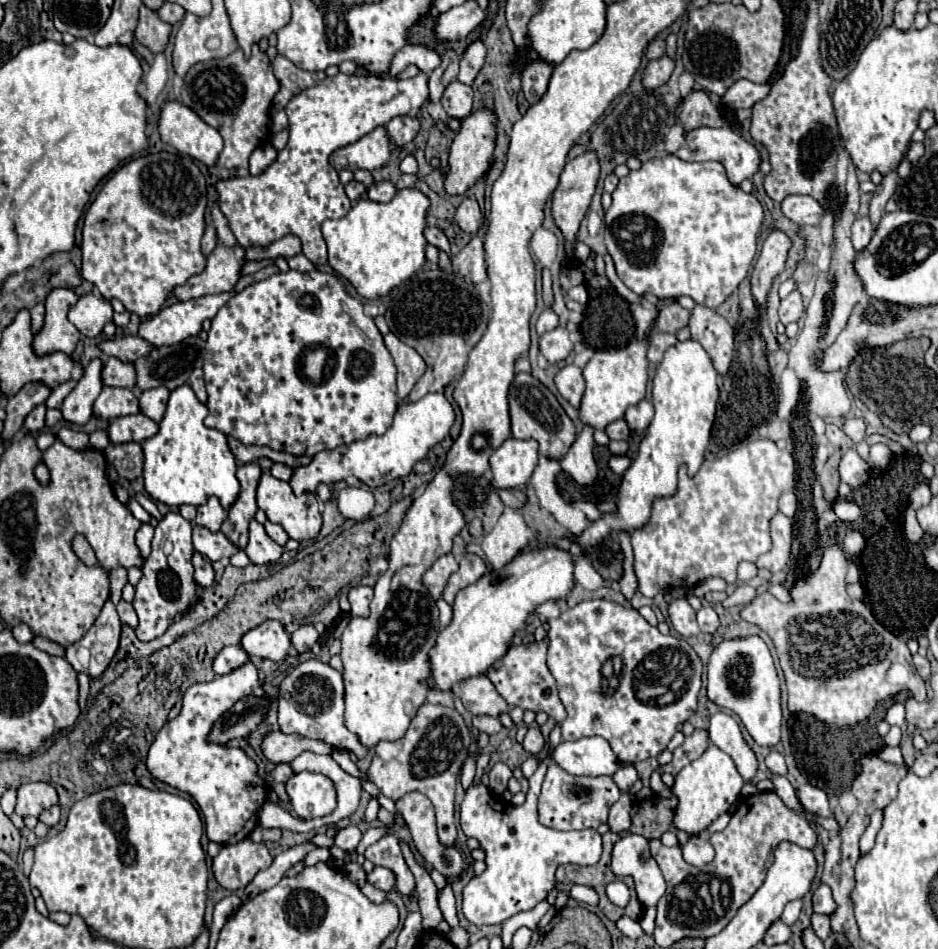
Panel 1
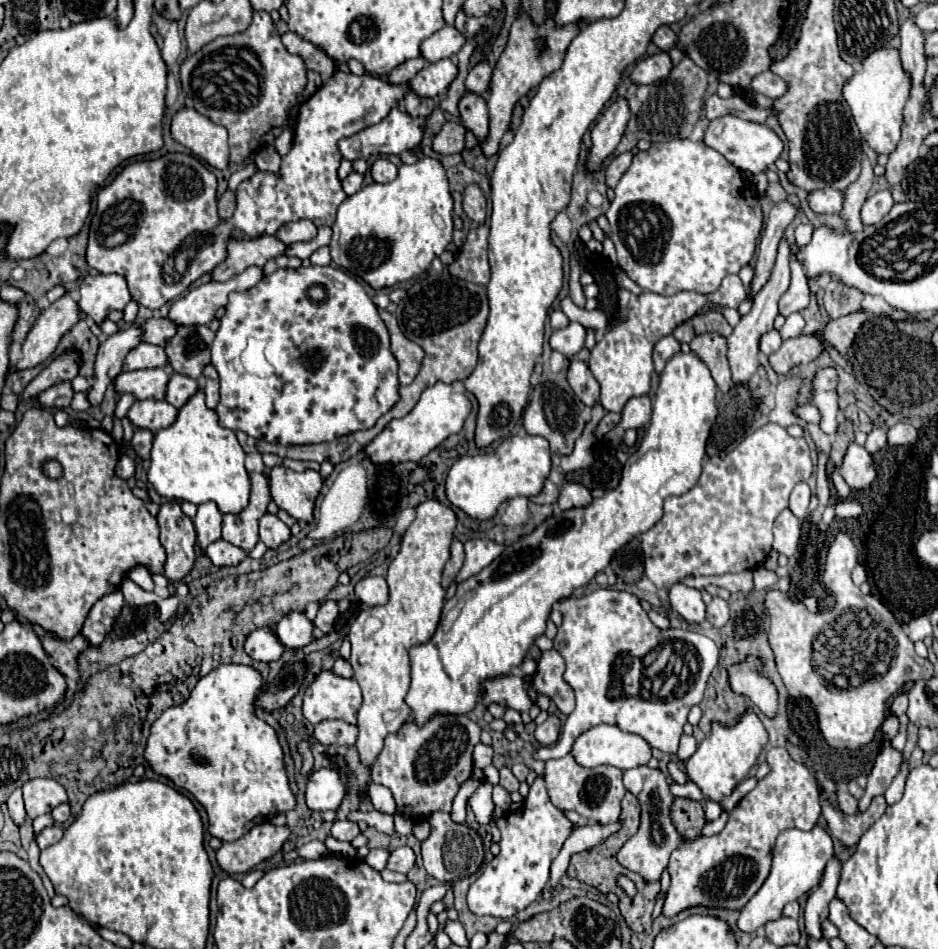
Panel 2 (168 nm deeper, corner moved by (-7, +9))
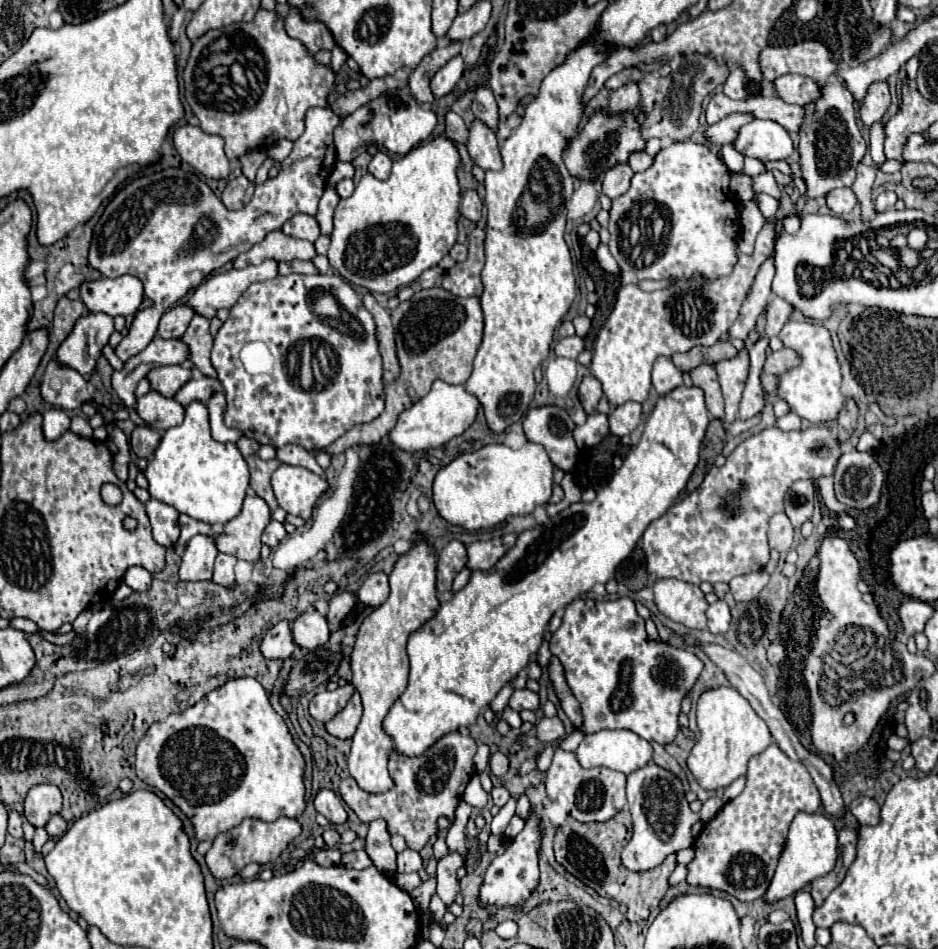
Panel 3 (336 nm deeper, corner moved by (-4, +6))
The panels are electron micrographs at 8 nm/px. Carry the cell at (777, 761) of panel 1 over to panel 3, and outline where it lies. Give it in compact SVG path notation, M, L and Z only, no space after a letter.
M769 745L763 753L749 761L747 785L739 797L705 823L701 835L693 843L695 857L687 865L685 883L691 887L707 887L725 891L739 901L759 899L775 873L777 859L787 835L787 829L797 813L815 813L821 805L819 791L809 777L809 771L799 761L793 761Z

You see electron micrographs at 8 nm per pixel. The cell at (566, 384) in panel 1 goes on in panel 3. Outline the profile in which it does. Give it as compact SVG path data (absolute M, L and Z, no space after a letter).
M587 375L581 379L579 383L579 401L583 405L583 409L587 411L587 415L595 413L595 407L601 399L603 391L601 391L601 383L593 377L593 375Z

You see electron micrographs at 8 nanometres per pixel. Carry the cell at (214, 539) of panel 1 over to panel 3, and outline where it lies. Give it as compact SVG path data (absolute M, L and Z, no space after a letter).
M219 553L215 559L215 573L213 573L213 581L225 587L235 587L235 557L229 557L227 553Z

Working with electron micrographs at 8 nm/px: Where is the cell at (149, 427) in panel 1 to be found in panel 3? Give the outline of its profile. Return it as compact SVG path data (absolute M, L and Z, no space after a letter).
M149 391L137 399L137 413L155 431L165 431L181 425L185 409L175 399L167 399L155 391Z

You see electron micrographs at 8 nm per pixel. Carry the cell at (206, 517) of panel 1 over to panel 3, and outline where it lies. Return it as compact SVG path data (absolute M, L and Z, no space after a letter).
M195 535L183 553L183 563L179 569L181 581L205 581L213 575L213 561L217 555L217 547L213 537Z

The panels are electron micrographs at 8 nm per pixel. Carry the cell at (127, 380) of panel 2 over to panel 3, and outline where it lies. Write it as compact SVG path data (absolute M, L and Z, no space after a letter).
M167 365L161 369L151 369L147 373L147 381L151 385L151 391L161 393L163 397L173 397L177 389L191 377L189 369L183 369L181 365Z

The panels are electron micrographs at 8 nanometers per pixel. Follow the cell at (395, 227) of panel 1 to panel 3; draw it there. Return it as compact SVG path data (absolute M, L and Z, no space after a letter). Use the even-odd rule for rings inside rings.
M437 137L397 159L387 181L379 181L367 173L355 185L355 193L341 199L335 207L335 229L327 253L331 267L345 281L373 293L391 293L419 279L425 269L435 267L457 241L457 167L459 153L455 145L449 139ZM391 223L405 225L409 239L389 233ZM361 231L365 231L365 237L359 237ZM355 241L361 249L355 249Z

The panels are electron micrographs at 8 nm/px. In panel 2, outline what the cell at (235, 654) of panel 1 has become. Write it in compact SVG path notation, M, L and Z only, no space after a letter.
M270 626L266 628L258 628L254 630L246 644L244 644L244 650L248 652L250 658L254 660L260 660L260 662L274 662L282 656L282 652L286 650L282 646L282 642L278 640L278 636L274 634L274 630Z

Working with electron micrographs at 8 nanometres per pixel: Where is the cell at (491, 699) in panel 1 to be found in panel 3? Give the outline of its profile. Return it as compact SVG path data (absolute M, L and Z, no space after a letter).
M513 689L513 695L509 699L509 707L513 711L523 711L523 709L537 711L539 709L539 695L529 689Z

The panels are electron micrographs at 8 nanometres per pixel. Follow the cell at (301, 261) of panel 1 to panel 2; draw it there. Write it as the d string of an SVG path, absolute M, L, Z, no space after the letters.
M322 246L318 248L312 256L310 256L312 264L318 264L318 266L328 266L330 264L330 248L328 246Z

